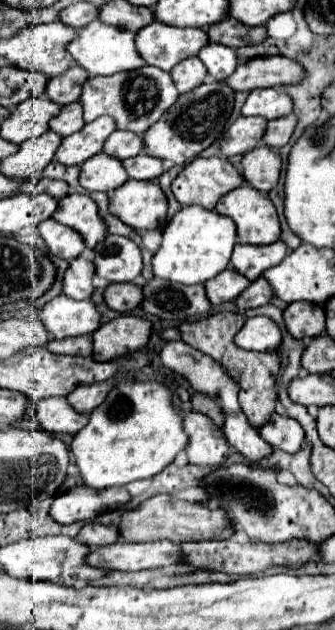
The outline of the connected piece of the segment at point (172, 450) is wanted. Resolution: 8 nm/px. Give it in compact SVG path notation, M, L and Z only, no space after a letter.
M119 379L105 403L101 403L73 443L71 451L85 485L95 489L121 487L163 471L189 443L183 429L183 415L173 405L173 391L161 381Z

